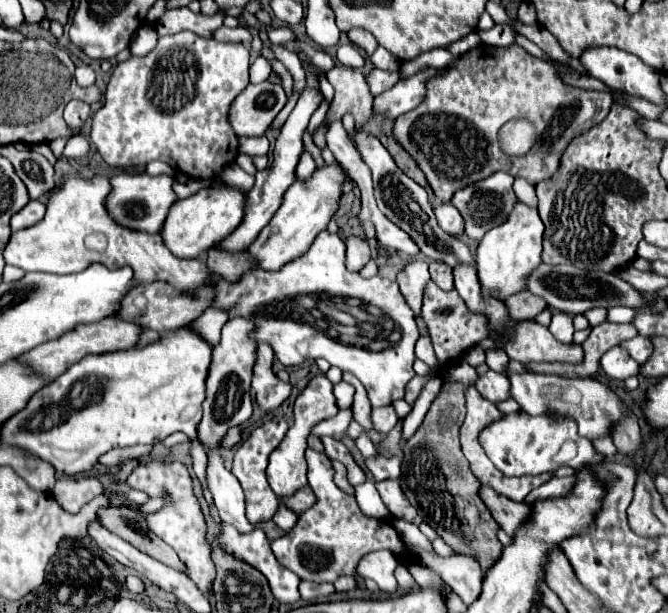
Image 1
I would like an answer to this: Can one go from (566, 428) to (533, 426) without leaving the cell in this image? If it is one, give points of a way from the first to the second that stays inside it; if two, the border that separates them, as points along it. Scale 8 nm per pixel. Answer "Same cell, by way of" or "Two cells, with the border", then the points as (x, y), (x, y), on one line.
Same cell, by way of (549, 431)

